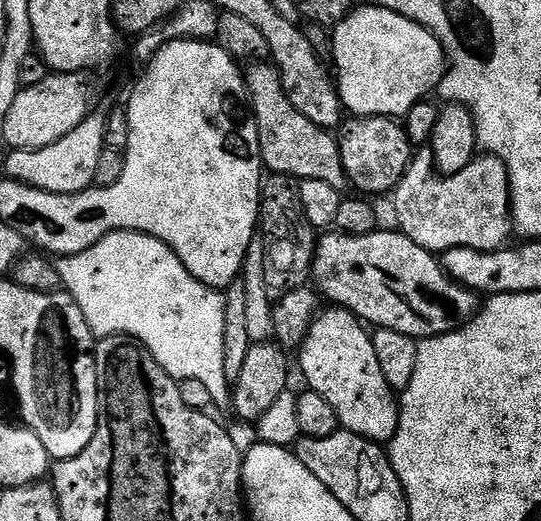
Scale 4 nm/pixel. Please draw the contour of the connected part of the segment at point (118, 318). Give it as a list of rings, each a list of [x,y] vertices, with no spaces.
[[[113,232],[80,254],[61,257],[56,267],[62,288],[80,306],[95,337],[128,336],[138,341],[173,380],[198,380],[212,394],[215,409],[231,407],[232,388],[224,376],[223,293],[192,278],[167,244],[143,232]]]

